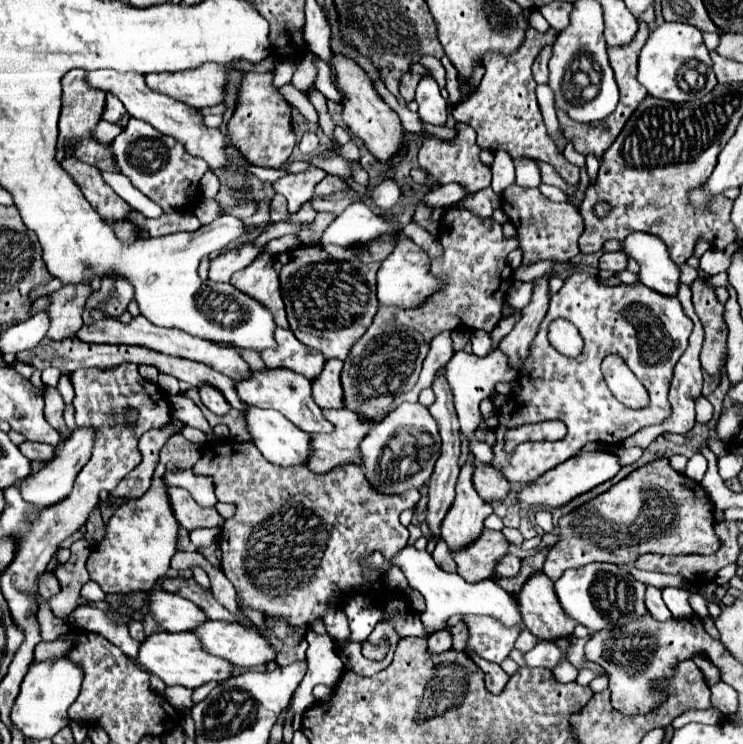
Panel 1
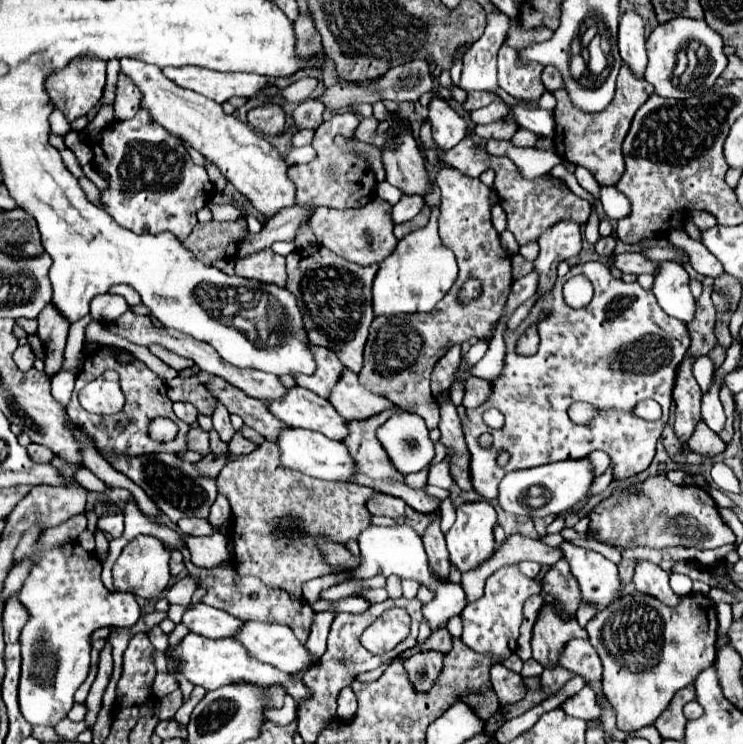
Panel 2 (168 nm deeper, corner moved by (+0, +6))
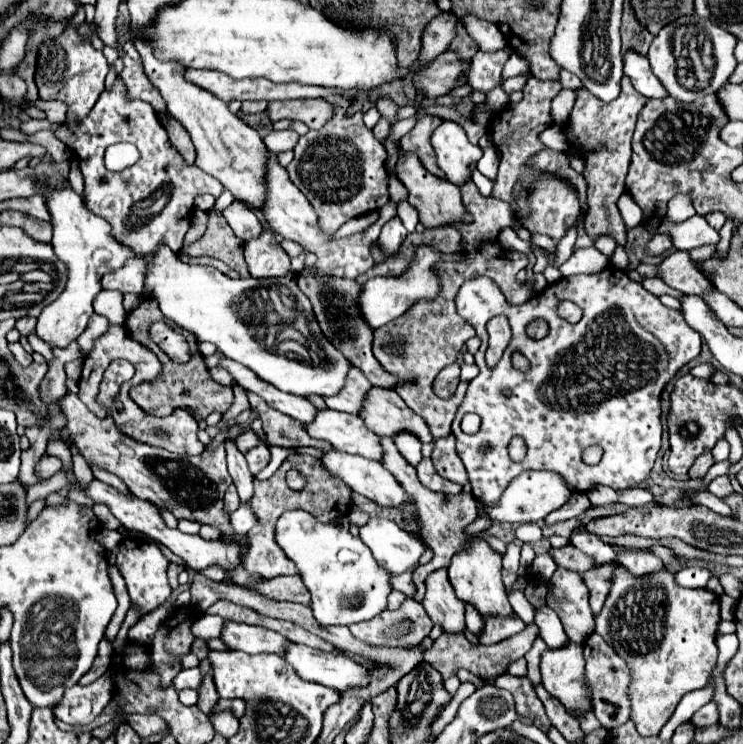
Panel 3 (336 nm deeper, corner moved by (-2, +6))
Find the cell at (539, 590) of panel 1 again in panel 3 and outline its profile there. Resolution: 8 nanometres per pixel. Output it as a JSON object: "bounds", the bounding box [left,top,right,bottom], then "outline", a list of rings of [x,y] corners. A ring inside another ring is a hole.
{"bounds":[541,643,593,717],"outline":[[[569,643],[563,649],[547,649],[541,657],[541,675],[547,693],[561,701],[571,717],[583,717],[583,713],[593,709],[591,691],[585,685],[583,649],[579,645]]]}

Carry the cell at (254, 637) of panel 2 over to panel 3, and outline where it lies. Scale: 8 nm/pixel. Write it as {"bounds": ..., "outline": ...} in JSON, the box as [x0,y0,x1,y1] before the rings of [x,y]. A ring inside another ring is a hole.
{"bounds":[285,643,371,693],"outline":[[[291,643],[291,649],[287,649],[285,661],[305,681],[313,681],[313,683],[337,689],[341,693],[347,689],[367,687],[371,677],[371,673],[363,665],[351,661],[345,655],[323,653],[307,645]]]}

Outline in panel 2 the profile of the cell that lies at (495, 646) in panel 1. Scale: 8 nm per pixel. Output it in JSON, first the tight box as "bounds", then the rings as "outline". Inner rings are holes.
{"bounds":[461,565,541,663],"outline":[[[517,565],[499,569],[497,573],[493,573],[487,579],[485,595],[463,609],[463,613],[461,613],[461,619],[463,619],[461,641],[469,649],[473,649],[475,653],[495,657],[495,659],[499,659],[499,663],[503,663],[517,649],[519,627],[523,621],[523,605],[531,595],[537,595],[537,593],[541,593],[541,585],[535,583],[533,579],[521,575],[517,571]]]}

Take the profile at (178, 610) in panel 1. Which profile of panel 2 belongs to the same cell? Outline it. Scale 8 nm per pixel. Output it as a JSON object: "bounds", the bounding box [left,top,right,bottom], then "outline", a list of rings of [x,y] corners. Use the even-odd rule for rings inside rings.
{"bounds":[181,603,241,639],"outline":[[[189,603],[183,611],[181,625],[185,625],[189,631],[197,635],[219,639],[219,637],[233,637],[233,633],[237,633],[237,629],[241,627],[241,621],[205,603],[195,603],[195,605]]]}

